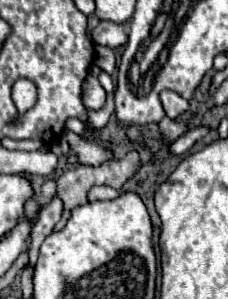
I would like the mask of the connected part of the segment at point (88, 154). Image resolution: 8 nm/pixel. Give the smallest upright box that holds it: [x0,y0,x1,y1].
[64,130,110,166]

